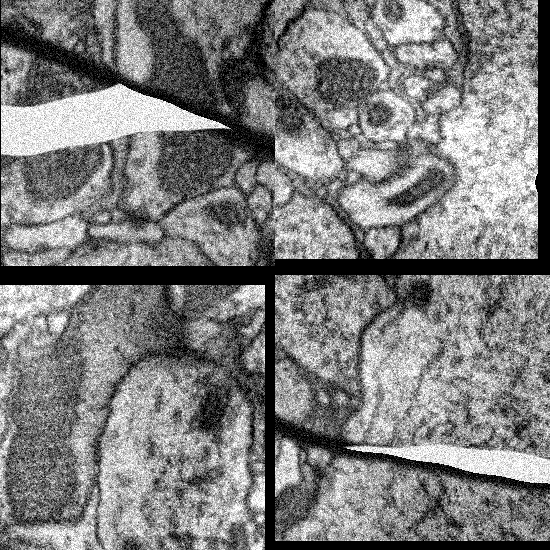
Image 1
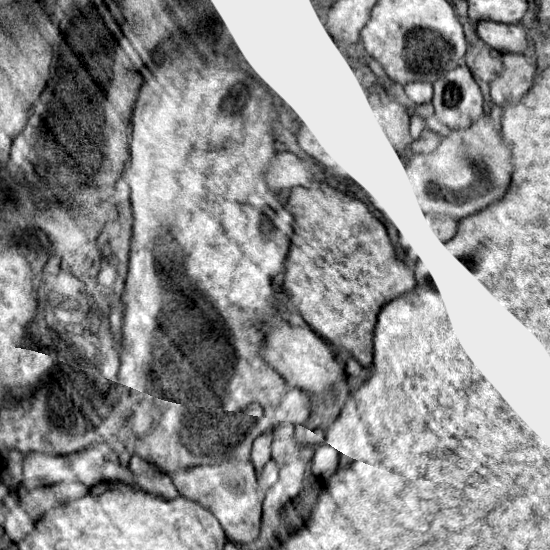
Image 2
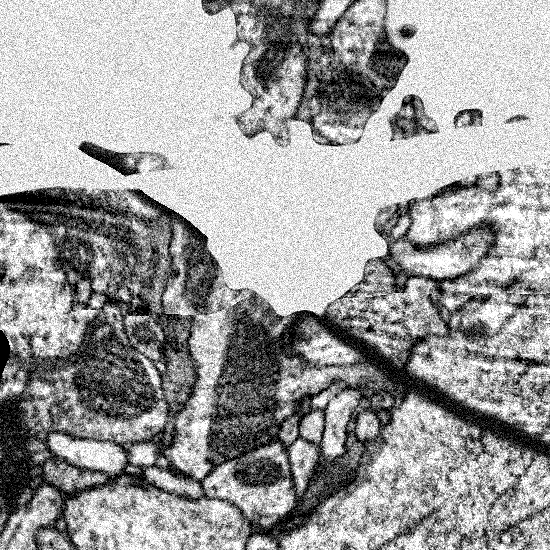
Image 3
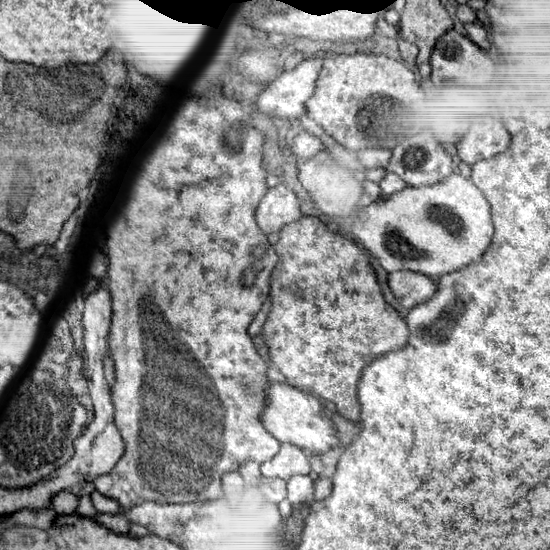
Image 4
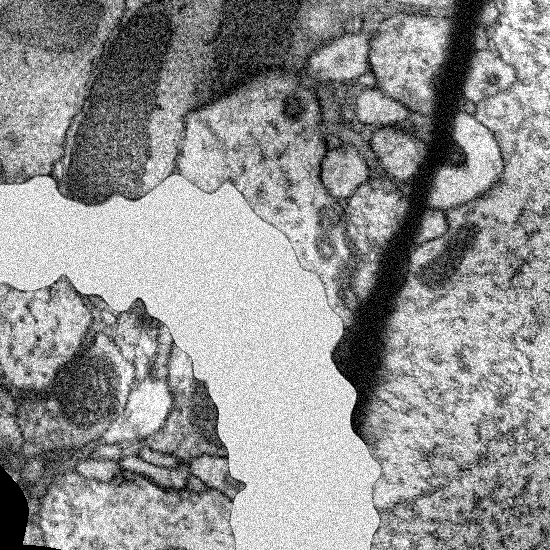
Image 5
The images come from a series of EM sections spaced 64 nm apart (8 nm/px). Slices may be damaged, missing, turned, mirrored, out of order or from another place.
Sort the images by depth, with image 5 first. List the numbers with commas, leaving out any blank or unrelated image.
5, 4, 2, 1, 3

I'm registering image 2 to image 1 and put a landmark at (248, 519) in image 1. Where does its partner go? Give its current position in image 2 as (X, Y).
(277, 190)

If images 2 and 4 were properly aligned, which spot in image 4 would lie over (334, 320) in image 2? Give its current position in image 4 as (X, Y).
(315, 374)

